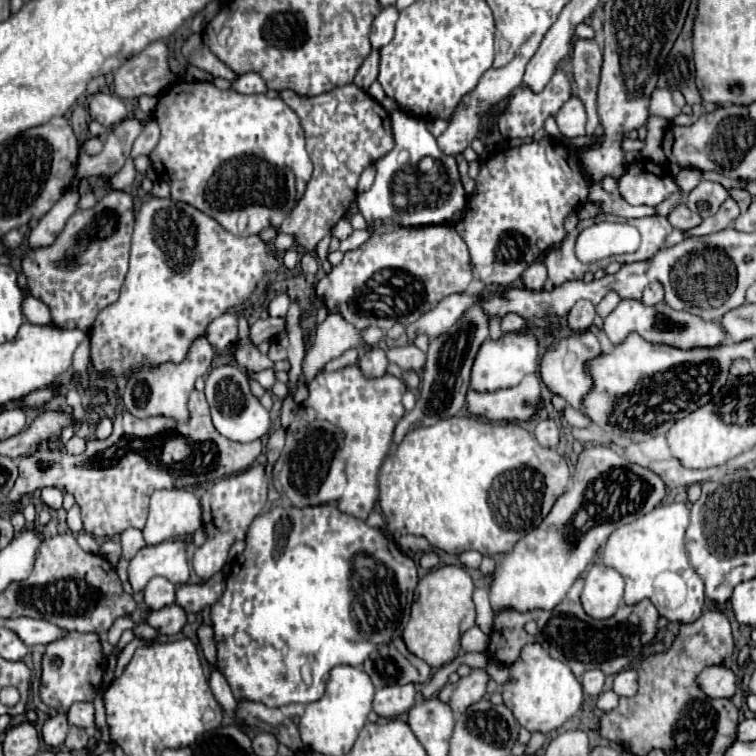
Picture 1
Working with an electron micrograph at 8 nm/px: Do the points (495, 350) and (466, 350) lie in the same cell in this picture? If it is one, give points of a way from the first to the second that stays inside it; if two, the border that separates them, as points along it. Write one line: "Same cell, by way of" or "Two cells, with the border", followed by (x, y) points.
Two cells, with the border (470, 388), (474, 359), (482, 343), (489, 338)

